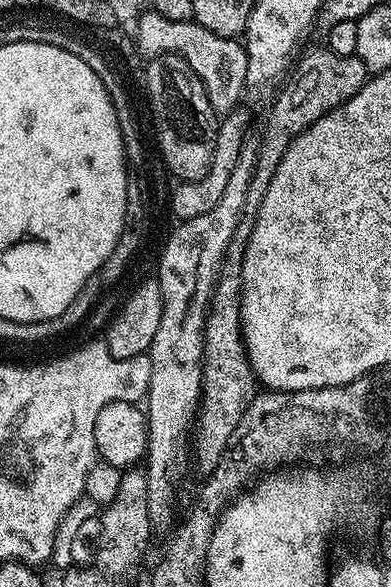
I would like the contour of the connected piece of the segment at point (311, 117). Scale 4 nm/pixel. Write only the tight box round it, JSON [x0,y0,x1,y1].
[245,46,367,217]

